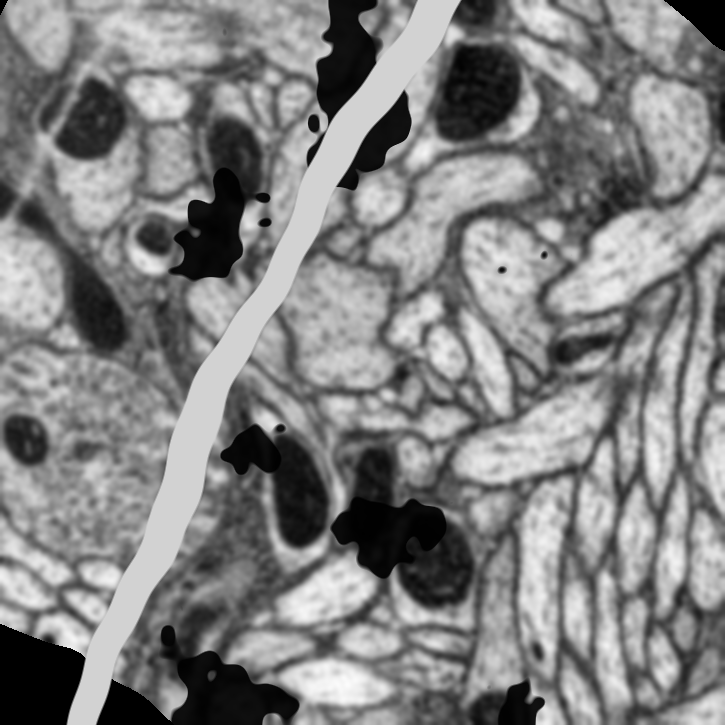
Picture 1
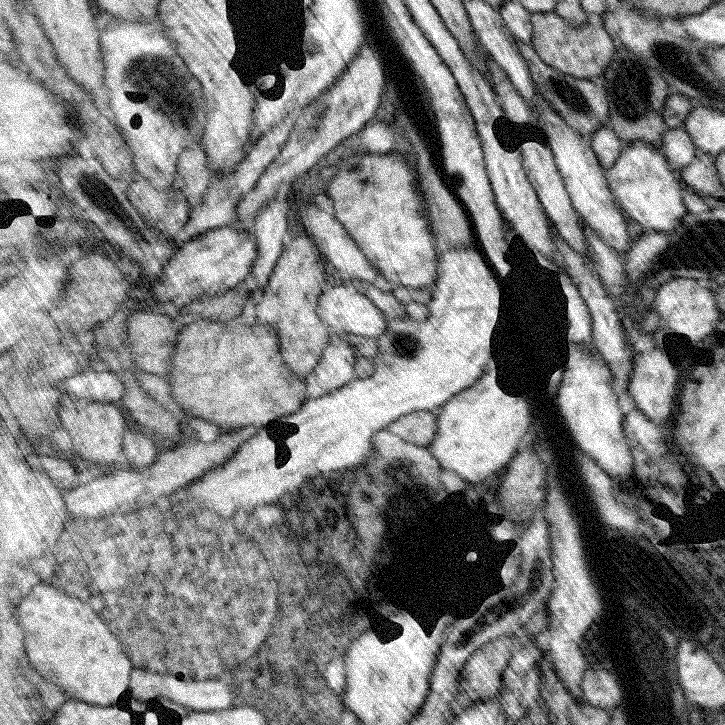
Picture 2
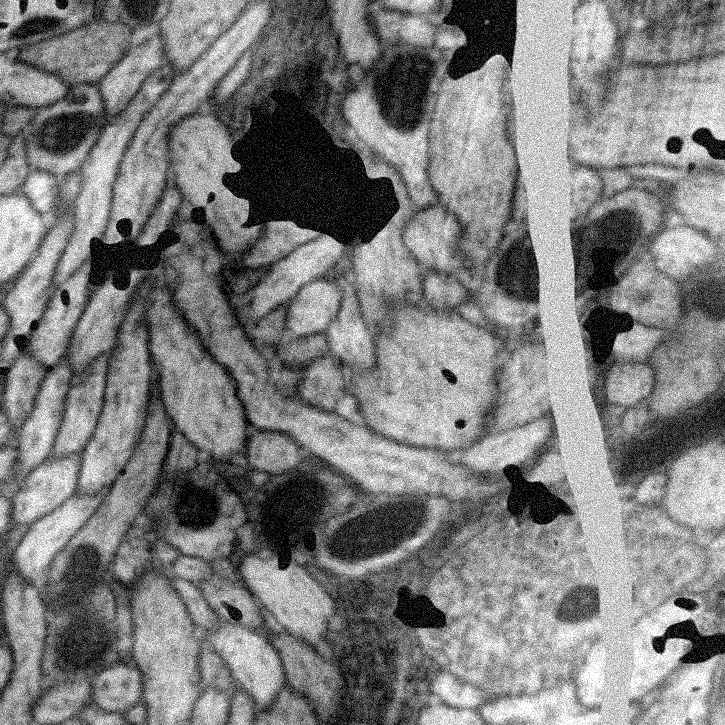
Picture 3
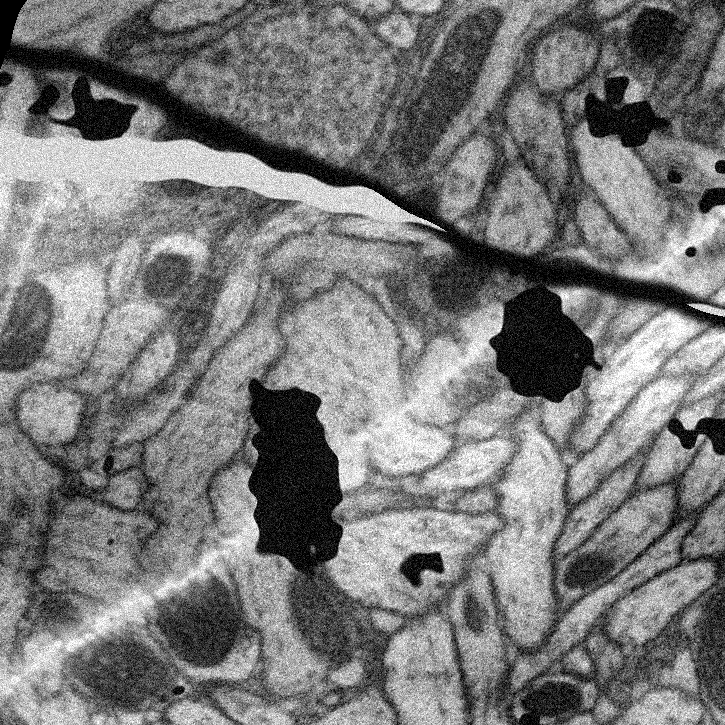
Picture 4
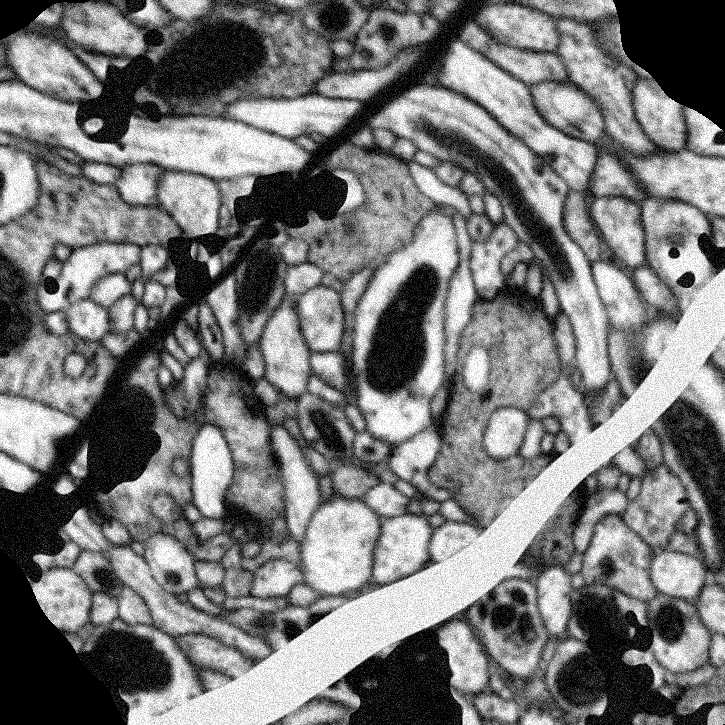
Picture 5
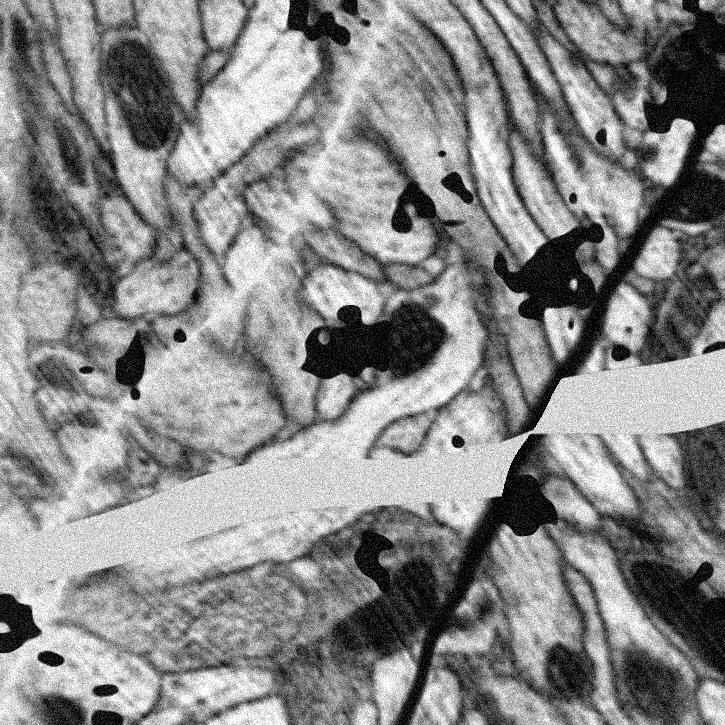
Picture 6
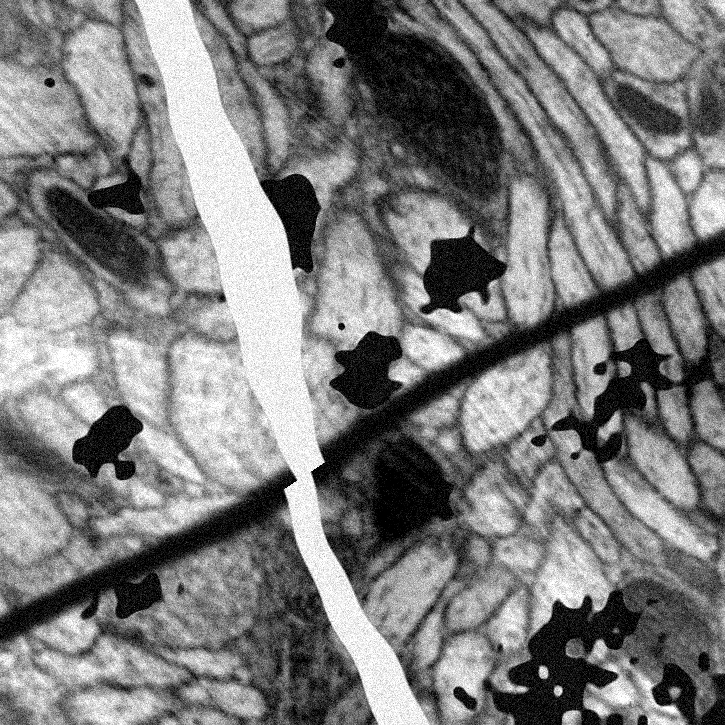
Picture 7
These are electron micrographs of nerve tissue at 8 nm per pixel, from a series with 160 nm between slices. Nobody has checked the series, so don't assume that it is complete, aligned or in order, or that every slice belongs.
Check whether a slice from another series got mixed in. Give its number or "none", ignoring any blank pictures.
5

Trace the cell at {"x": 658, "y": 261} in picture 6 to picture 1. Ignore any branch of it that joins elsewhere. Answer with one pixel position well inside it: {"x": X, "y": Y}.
{"x": 711, "y": 580}

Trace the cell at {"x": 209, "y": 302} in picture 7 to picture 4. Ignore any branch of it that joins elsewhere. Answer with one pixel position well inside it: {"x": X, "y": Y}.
{"x": 341, "y": 355}

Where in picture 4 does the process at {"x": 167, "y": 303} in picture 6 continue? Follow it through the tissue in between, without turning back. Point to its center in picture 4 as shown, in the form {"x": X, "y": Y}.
{"x": 239, "y": 493}

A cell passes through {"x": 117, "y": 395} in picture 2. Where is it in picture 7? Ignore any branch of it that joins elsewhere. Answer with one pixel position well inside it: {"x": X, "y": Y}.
{"x": 88, "y": 402}

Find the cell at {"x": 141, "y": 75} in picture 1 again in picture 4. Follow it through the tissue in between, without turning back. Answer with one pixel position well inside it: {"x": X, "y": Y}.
{"x": 52, "y": 414}

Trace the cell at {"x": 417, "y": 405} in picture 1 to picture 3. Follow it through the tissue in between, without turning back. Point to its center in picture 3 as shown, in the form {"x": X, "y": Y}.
{"x": 318, "y": 385}

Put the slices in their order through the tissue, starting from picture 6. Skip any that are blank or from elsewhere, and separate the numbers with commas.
6, 2, 7, 3, 1, 4

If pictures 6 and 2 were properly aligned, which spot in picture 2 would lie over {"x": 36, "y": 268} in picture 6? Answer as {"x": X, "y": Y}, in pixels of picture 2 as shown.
{"x": 60, "y": 263}

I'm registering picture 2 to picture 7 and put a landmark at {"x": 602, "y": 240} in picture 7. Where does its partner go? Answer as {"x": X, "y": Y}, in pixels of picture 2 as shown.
{"x": 537, "y": 229}

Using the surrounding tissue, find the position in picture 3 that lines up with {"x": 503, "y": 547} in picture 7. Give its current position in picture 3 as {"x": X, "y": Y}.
{"x": 220, "y": 570}

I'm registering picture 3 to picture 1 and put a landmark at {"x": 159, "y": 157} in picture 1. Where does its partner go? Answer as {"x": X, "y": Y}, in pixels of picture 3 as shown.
{"x": 641, "y": 293}

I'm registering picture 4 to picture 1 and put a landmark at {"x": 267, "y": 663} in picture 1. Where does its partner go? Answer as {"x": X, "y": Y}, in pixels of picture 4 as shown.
{"x": 543, "y": 91}

